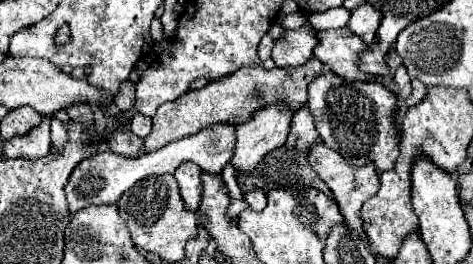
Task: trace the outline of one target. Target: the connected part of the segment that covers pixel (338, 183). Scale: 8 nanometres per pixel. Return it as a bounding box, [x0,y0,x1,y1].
[309,142,379,246]

